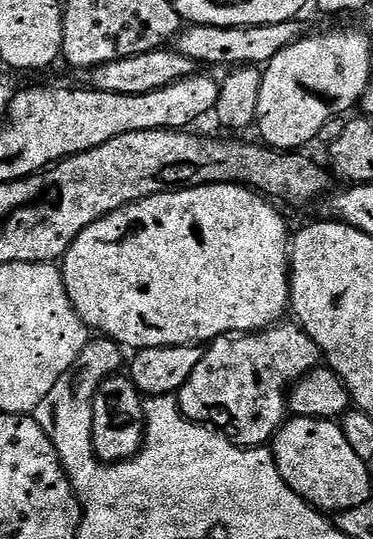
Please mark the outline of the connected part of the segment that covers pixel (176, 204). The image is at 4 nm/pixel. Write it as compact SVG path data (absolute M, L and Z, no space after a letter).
M212 184L198 188L180 188L178 192L164 192L146 200L129 204L126 208L115 210L99 222L87 226L79 238L75 238L72 246L66 250L63 263L60 265L61 277L65 279L67 294L75 306L81 321L94 333L102 337L116 340L118 345L125 344L132 350L142 348L166 348L167 346L183 346L195 344L208 345L220 336L232 336L246 332L262 332L271 328L282 319L284 312L291 308L289 298L289 254L291 251L291 231L285 220L276 212L272 203L267 202L261 193L252 188L244 188L241 184Z

